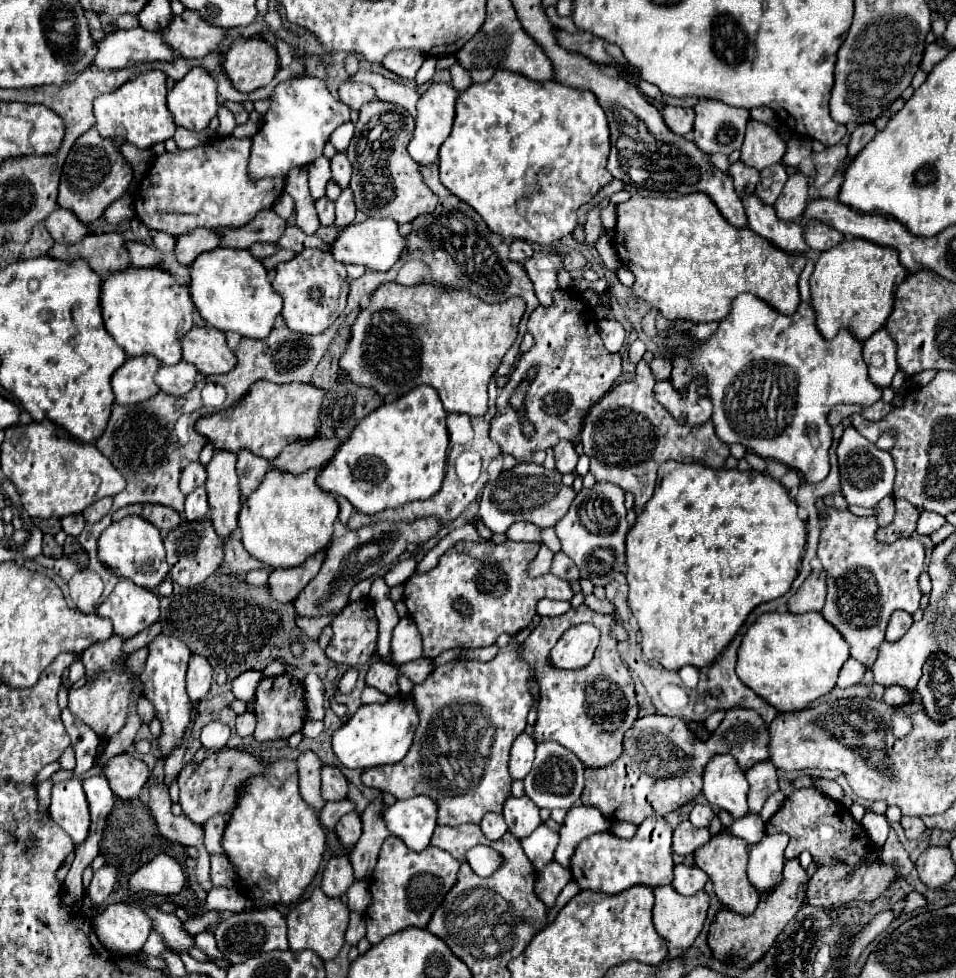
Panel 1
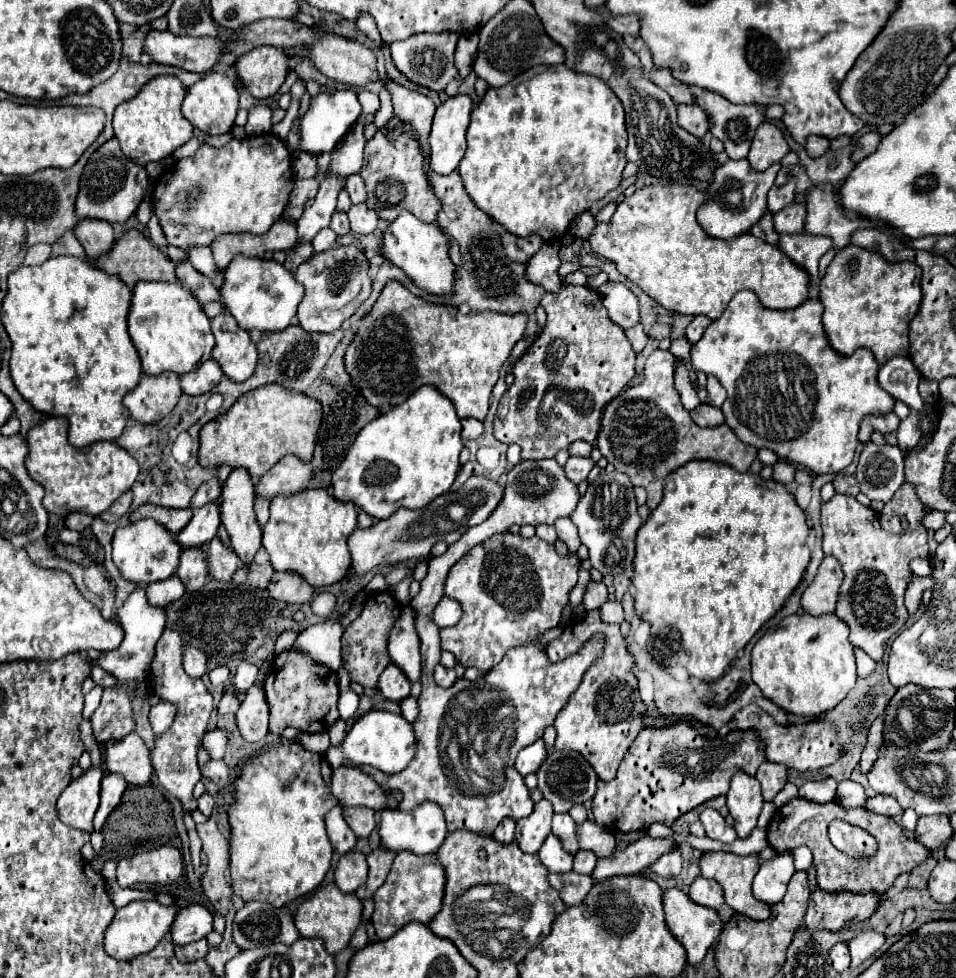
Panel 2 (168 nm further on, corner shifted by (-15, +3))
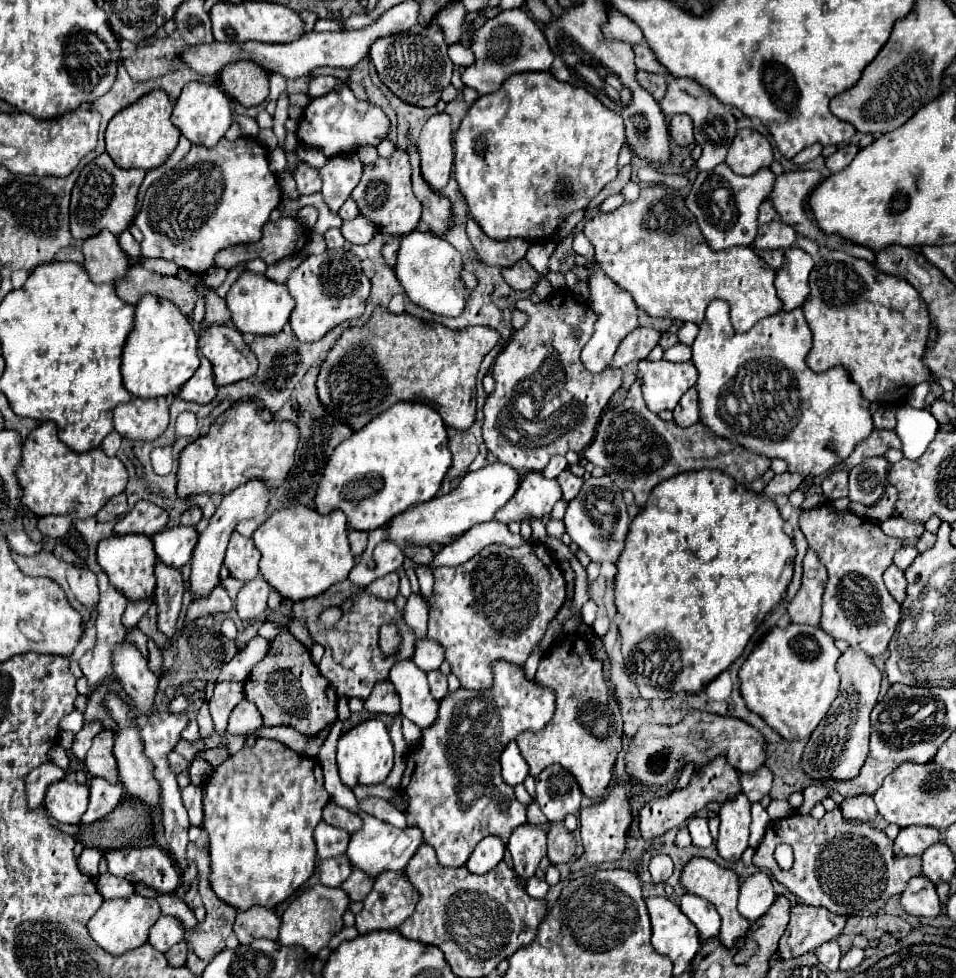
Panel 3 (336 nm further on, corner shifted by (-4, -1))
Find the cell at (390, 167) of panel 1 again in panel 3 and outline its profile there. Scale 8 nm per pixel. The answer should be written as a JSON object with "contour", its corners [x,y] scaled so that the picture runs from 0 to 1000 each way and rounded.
{"contour":[[[413,153],[411,160],[396,162],[390,170],[382,170],[378,186],[369,194],[367,202],[373,207],[378,219],[401,239],[424,241],[432,237],[440,225],[440,207],[434,202],[430,192],[430,166],[422,153]]]}

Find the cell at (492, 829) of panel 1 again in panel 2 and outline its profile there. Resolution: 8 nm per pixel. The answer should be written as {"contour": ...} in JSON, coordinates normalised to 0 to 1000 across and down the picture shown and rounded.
{"contour":[[[527,836],[523,843],[521,843],[521,847],[517,849],[517,857],[521,859],[521,861],[525,861],[525,863],[533,863],[536,859],[538,859],[538,847],[540,847],[540,840],[536,838],[536,836]]]}

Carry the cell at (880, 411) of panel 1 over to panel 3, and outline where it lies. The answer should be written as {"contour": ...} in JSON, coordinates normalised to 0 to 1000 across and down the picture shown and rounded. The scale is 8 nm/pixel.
{"contour":[[[913,440],[909,444],[909,448],[905,448],[901,454],[896,454],[896,458],[890,462],[890,466],[882,472],[888,481],[894,479],[896,474],[901,474],[905,468],[911,466],[924,466],[930,458],[938,458],[942,460],[942,450],[934,440]]]}

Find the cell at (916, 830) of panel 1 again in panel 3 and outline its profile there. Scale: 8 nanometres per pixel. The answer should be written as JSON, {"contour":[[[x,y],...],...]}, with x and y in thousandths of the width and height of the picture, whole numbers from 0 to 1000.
{"contour":[[[972,845],[945,847],[936,857],[936,871],[942,875],[963,875],[974,863],[982,859],[982,851]]]}

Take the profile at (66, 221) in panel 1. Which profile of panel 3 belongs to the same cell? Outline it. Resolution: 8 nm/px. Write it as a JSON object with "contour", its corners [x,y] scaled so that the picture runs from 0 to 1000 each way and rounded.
{"contour":[[[106,237],[89,245],[85,254],[89,260],[89,276],[99,290],[118,290],[133,282],[137,268],[116,237]]]}

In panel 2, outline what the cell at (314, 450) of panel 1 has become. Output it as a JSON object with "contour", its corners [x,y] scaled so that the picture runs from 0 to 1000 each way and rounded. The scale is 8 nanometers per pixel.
{"contour":[[[299,464],[272,489],[272,493],[268,495],[268,505],[278,507],[280,511],[289,505],[310,505],[322,499],[326,487],[328,479],[324,472],[318,472],[308,464]]]}

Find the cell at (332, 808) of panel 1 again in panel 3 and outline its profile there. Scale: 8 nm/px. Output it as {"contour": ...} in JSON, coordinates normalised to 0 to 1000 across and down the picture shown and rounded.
{"contour":[[[338,838],[332,843],[327,857],[329,857],[334,877],[357,875],[357,873],[361,873],[363,863],[365,863],[365,851],[350,847],[350,845],[344,845]]]}

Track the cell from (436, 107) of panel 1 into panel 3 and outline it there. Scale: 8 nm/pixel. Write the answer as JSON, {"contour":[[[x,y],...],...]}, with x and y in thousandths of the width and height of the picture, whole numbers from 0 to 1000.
{"contour":[[[470,117],[451,119],[438,139],[438,160],[440,160],[440,180],[451,190],[451,194],[461,196],[472,180],[474,170],[474,141],[472,141],[472,121]]]}

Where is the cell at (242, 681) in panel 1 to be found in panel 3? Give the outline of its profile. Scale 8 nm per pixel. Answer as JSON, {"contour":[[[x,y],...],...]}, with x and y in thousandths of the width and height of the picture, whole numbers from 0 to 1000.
{"contour":[[[231,697],[223,706],[223,714],[219,718],[219,728],[225,738],[225,746],[235,748],[237,736],[242,726],[254,716],[254,703],[252,697]]]}

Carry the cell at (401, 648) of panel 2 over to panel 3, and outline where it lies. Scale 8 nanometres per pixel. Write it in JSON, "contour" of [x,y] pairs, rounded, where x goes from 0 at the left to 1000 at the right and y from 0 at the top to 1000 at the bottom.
{"contour":[[[424,675],[409,683],[407,695],[419,712],[419,732],[434,738],[440,746],[449,744],[457,736],[459,722],[449,708],[445,687],[436,685],[432,675]]]}

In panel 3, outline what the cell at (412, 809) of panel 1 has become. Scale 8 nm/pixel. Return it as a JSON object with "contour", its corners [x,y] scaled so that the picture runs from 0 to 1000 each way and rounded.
{"contour":[[[378,832],[380,834],[380,845],[367,853],[365,859],[365,867],[363,867],[363,875],[365,881],[371,888],[382,890],[386,896],[394,898],[396,894],[411,890],[411,892],[422,892],[422,888],[426,885],[426,881],[430,879],[430,875],[434,873],[434,869],[438,867],[438,863],[442,861],[440,849],[438,847],[413,847],[409,843],[403,843],[386,832]]]}

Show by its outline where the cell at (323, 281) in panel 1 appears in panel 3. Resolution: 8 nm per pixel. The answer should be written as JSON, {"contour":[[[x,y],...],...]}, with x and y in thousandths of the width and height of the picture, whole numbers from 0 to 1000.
{"contour":[[[357,254],[319,264],[319,268],[302,280],[300,294],[311,309],[302,327],[306,342],[315,350],[332,350],[353,331],[380,323],[388,288],[378,276],[378,266],[367,256]]]}

